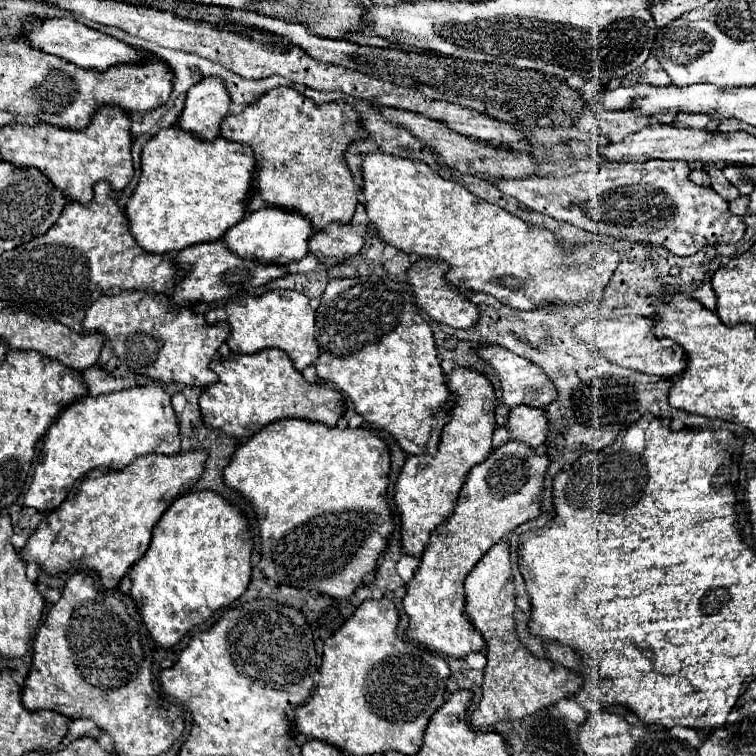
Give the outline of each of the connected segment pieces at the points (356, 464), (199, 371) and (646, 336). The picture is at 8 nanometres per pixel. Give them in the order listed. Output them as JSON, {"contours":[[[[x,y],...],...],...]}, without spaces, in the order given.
{"contours":[[[[277,420],[269,426],[265,426],[261,432],[251,436],[245,444],[241,444],[231,458],[229,466],[225,468],[225,482],[235,488],[237,492],[243,494],[249,502],[253,502],[257,520],[261,522],[261,562],[259,568],[263,574],[275,582],[281,584],[291,584],[297,588],[305,590],[317,590],[321,594],[333,596],[333,598],[349,598],[355,588],[361,584],[363,576],[371,570],[375,570],[379,556],[387,550],[389,536],[395,530],[393,526],[393,516],[387,504],[387,486],[389,486],[389,472],[391,472],[391,452],[389,446],[379,438],[379,434],[371,428],[337,428],[337,426],[323,426],[319,422],[309,422],[309,420]]],[[[119,292],[115,296],[101,296],[85,314],[83,320],[83,330],[85,332],[101,332],[111,340],[111,346],[115,354],[129,366],[129,370],[137,376],[149,376],[159,382],[175,382],[175,384],[185,384],[185,386],[203,386],[207,388],[217,380],[215,372],[209,368],[209,362],[213,354],[219,350],[219,346],[227,340],[231,326],[227,322],[219,324],[199,324],[191,308],[175,308],[169,304],[167,296],[159,296],[153,292]]],[[[623,316],[619,320],[603,320],[603,322],[581,322],[577,324],[575,338],[581,342],[595,346],[601,350],[613,364],[619,364],[623,368],[631,368],[643,374],[655,374],[655,376],[665,376],[665,378],[675,378],[685,372],[687,368],[687,356],[679,344],[675,344],[669,338],[657,338],[653,332],[655,320],[645,318],[645,316]]]]}

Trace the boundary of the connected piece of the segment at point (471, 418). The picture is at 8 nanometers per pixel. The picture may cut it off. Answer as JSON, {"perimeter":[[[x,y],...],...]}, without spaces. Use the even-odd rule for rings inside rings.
{"perimeter":[[[457,366],[447,376],[447,384],[455,394],[455,408],[449,424],[445,424],[443,428],[437,454],[409,456],[395,484],[395,502],[403,522],[401,544],[403,544],[403,550],[411,556],[423,554],[431,532],[437,526],[445,524],[447,518],[453,514],[459,490],[469,470],[475,464],[485,462],[491,450],[491,436],[495,430],[495,408],[497,408],[493,384],[483,374],[463,366]]]}

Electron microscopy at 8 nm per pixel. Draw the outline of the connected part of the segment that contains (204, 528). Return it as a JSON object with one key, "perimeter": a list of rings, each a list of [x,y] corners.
{"perimeter":[[[211,490],[179,496],[155,524],[149,550],[131,570],[131,598],[153,640],[171,648],[187,630],[237,600],[251,582],[251,552],[253,532],[235,504]]]}

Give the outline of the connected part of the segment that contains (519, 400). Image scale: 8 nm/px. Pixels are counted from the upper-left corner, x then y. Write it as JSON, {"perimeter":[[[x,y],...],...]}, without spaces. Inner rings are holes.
{"perimeter":[[[485,346],[479,350],[479,354],[485,362],[489,362],[497,370],[499,380],[501,380],[501,388],[503,388],[503,404],[505,406],[513,408],[513,406],[525,404],[525,406],[545,408],[547,404],[551,404],[555,400],[557,388],[551,384],[549,376],[537,364],[531,364],[529,360],[519,358],[517,354],[509,352],[507,348],[499,348],[499,346]]]}

